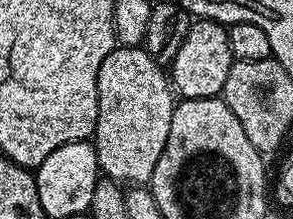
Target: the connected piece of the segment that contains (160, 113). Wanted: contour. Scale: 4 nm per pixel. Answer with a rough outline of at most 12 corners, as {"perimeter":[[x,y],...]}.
{"perimeter":[[142,45],[115,46],[98,85],[98,165],[153,178],[176,104]]}

